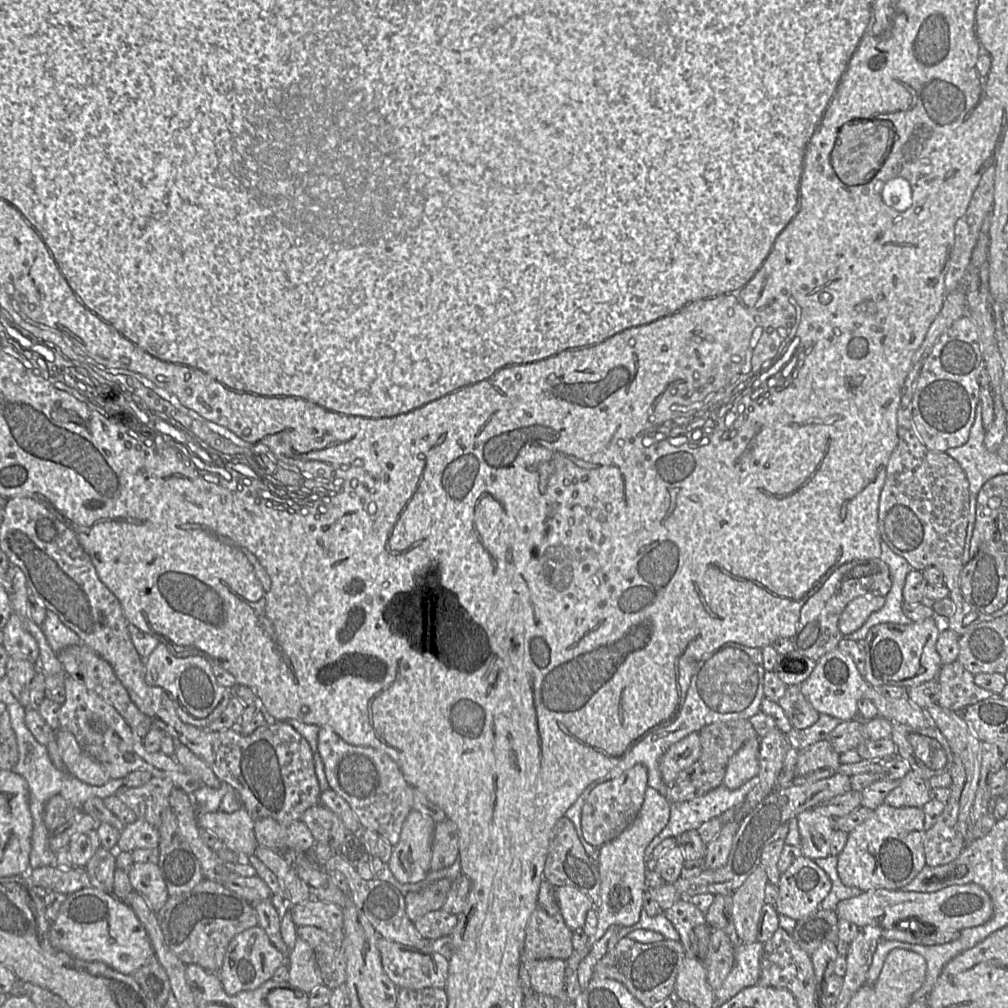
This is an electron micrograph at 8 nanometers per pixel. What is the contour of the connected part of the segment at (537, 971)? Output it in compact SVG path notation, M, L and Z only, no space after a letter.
M543 959L531 963L530 984L538 994L560 999L565 994L566 961L562 959Z

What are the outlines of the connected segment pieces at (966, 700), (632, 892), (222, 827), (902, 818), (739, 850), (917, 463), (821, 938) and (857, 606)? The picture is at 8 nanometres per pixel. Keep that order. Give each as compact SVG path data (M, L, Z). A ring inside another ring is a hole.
M959 661L942 665L937 676L940 685L937 704L956 712L990 697L1001 696L976 685L974 676Z
M647 787L644 801L632 823L615 839L598 848L597 866L600 874L600 894L597 906L597 930L582 950L574 951L568 966L577 970L580 962L587 956L595 942L601 939L612 925L632 926L636 924L643 910L643 893L646 885L646 848L667 825L670 818L671 802L652 787Z
M241 807L232 813L221 811L196 813L199 828L214 833L230 850L243 856L254 854L258 847L253 824L254 819Z
M882 803L868 819L848 833L847 842L837 855L837 872L841 882L862 892L878 888L901 889L926 865L925 832L922 808L895 808Z
M836 772L828 778L773 790L739 823L727 862L723 867L716 870L704 869L692 878L679 878L673 885L681 897L685 898L704 893L732 895L760 865L765 846L778 839L786 838L793 818L851 789L850 777Z
M964 287L947 292L940 312L913 356L897 411L899 440L887 465L878 510L878 528L881 538L893 552L905 558L914 570L923 571L934 566L943 573L944 585L950 591L948 597L955 604L955 612L949 617L949 628L958 636L972 630L979 623L995 619L991 614L978 611L969 604L964 599L960 588L960 573L964 566L963 558L970 512L969 482L955 459L946 452L929 450L922 442L913 422L912 402L917 379L934 345L939 337L964 315L966 315Z
M819 909L815 913L798 920L791 934L793 940L810 955L825 941L835 942L837 946L839 919L834 910Z
M864 595L850 601L840 615L838 627L843 636L849 635L862 627L872 613L881 609L885 597Z

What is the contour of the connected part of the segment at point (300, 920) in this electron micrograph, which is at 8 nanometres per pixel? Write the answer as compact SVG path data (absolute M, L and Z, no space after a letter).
M310 898L289 907L293 922L299 926L315 926L327 932L343 930L342 908L333 903Z

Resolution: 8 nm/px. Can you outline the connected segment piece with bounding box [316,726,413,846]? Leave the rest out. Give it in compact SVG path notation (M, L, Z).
M329 726L320 727L316 753L323 761L329 788L349 804L362 830L373 830L395 846L399 841L403 822L413 807L413 788L406 782L397 764L388 755L371 747L346 743Z

